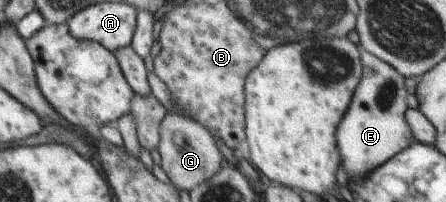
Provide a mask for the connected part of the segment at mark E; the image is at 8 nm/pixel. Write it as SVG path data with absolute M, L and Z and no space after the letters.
M364 50L361 52L363 74L355 89L344 117L336 131L341 164L352 178L361 182L369 171L382 165L392 155L406 149L414 142L405 113L409 107L405 77L391 65Z

